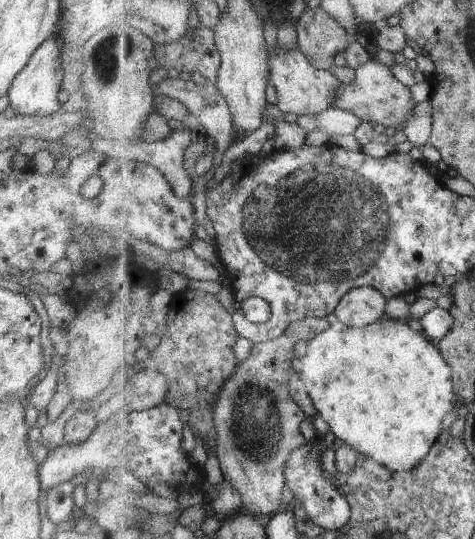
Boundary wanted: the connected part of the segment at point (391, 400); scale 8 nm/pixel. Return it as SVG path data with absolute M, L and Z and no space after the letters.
M388 317L366 329L352 329L338 319L308 344L307 354L301 359L300 378L318 413L332 425L340 443L350 444L360 454L371 456L392 471L416 469L430 455L430 449L442 433L444 419L452 413L458 401L452 365L444 359L440 349L428 337L416 333L408 323Z

